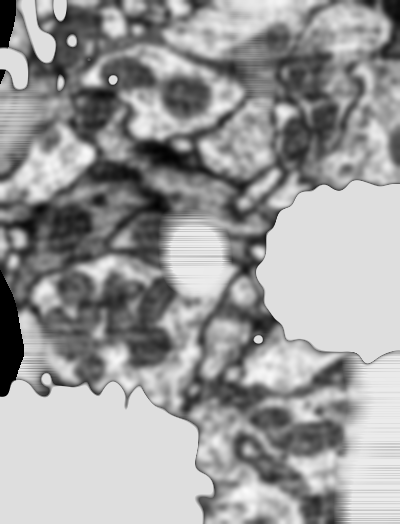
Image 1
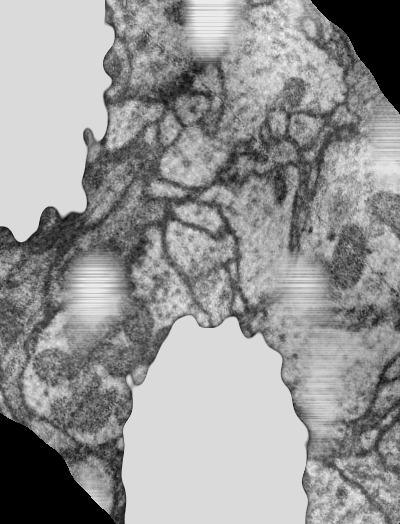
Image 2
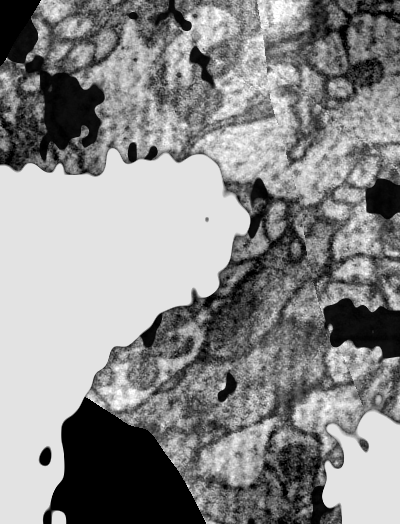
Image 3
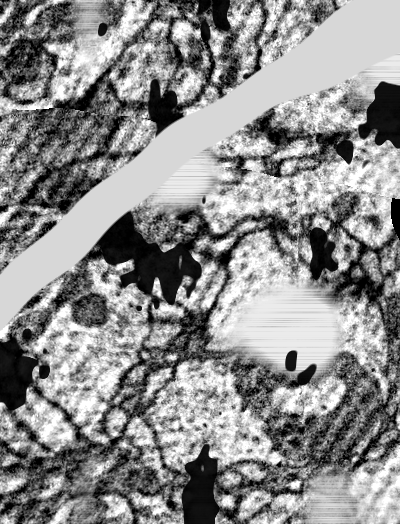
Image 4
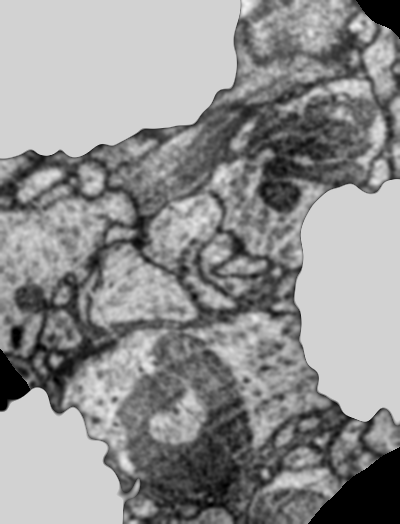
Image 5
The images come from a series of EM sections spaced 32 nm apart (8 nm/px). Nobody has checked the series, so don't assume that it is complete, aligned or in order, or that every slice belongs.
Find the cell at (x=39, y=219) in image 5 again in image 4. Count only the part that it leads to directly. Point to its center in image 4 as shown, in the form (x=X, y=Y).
(x=376, y=177)

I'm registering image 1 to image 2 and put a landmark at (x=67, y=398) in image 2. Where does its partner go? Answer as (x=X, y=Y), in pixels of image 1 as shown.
(x=66, y=313)

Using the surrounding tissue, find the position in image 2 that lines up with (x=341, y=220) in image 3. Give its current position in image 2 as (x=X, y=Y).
(x=141, y=135)

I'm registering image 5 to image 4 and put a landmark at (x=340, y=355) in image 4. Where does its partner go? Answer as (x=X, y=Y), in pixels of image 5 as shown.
(x=123, y=405)

